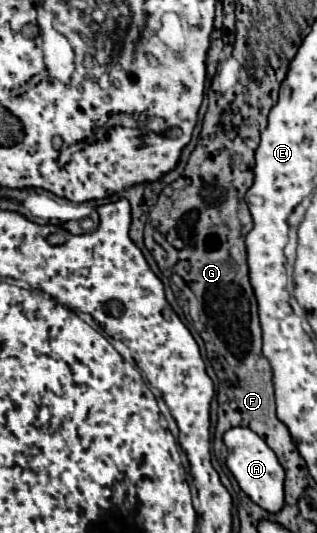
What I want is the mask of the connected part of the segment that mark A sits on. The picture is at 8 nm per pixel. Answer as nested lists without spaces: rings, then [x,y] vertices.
[[[232,427],[224,433],[224,445],[228,449],[226,467],[236,477],[240,489],[262,509],[278,511],[284,505],[284,469],[278,463],[274,451],[248,427]]]

